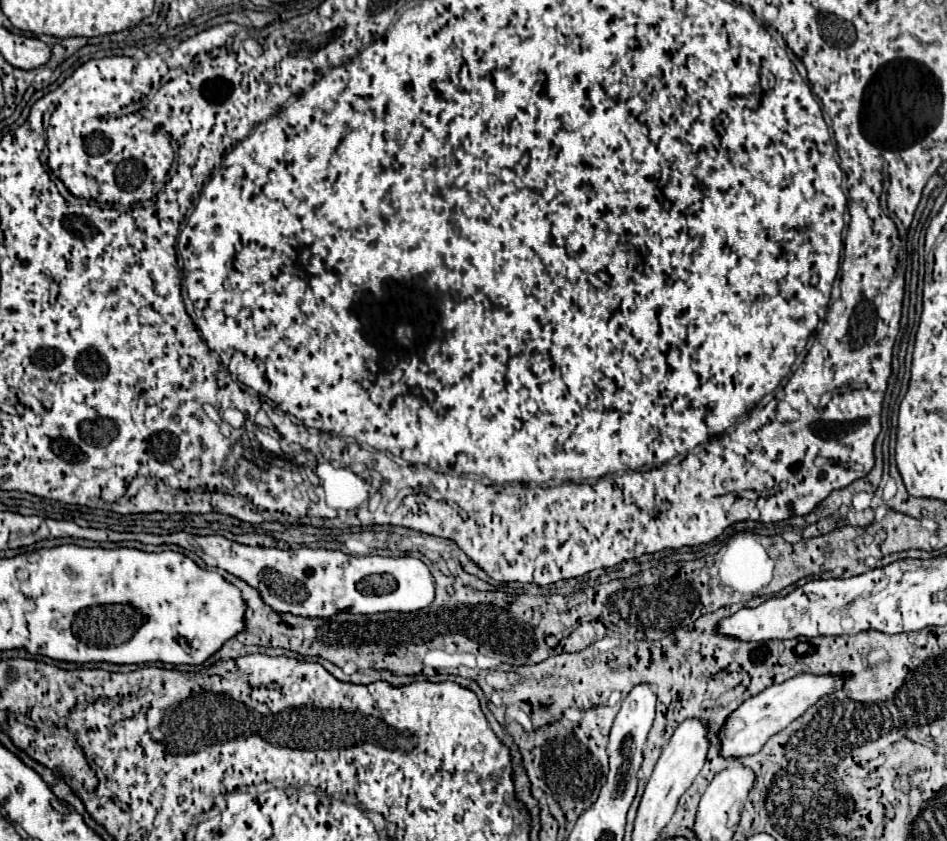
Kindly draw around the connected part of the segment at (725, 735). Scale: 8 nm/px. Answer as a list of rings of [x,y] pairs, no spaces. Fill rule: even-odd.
[[[801,673],[793,679],[787,679],[779,685],[771,685],[759,695],[747,699],[743,705],[733,711],[725,725],[719,731],[721,739],[721,755],[723,757],[745,757],[757,753],[765,741],[785,729],[791,721],[801,717],[811,705],[815,705],[823,695],[831,695],[839,691],[847,681],[847,675],[811,675],[811,673]]]

